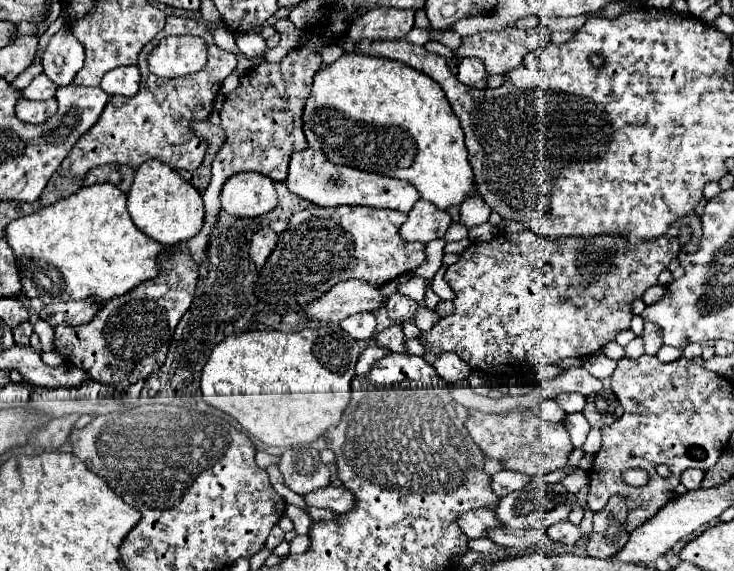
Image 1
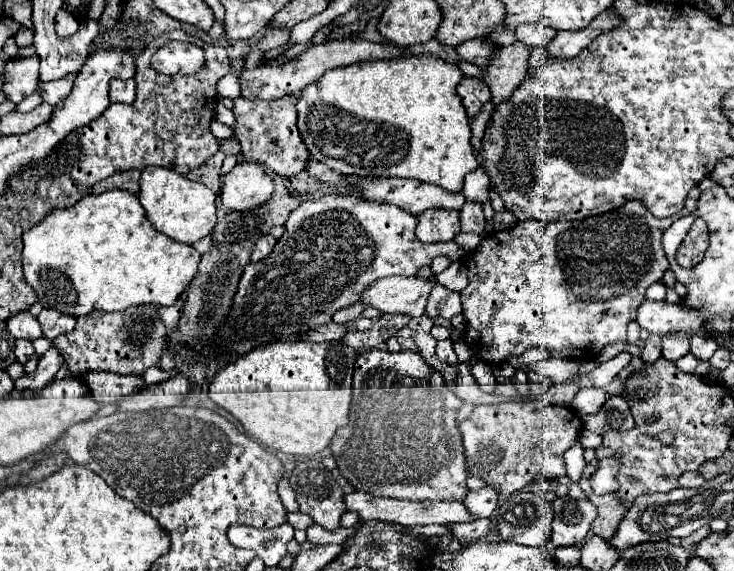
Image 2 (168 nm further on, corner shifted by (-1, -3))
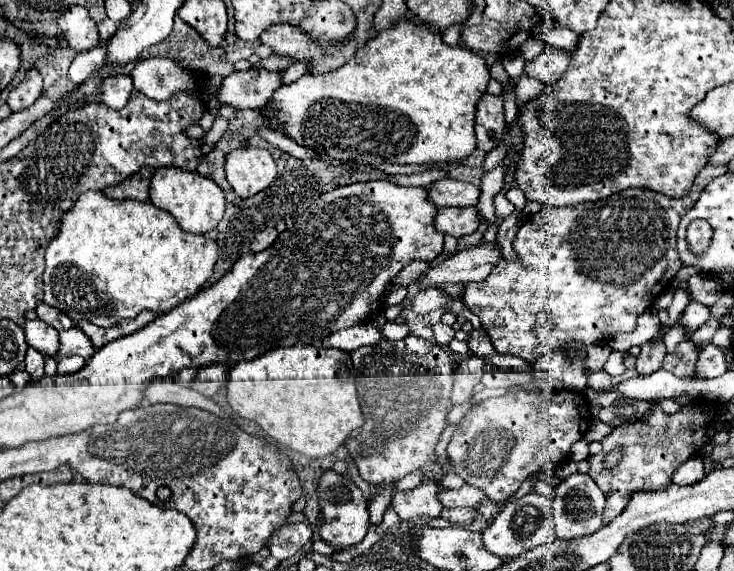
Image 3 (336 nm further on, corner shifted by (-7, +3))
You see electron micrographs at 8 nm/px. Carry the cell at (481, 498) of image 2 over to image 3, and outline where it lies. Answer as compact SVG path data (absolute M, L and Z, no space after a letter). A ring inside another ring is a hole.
M464 485L460 489L448 489L444 493L438 493L436 495L438 501L444 505L444 507L478 507L480 501L486 497L484 493L480 493L478 487L472 487L472 485Z

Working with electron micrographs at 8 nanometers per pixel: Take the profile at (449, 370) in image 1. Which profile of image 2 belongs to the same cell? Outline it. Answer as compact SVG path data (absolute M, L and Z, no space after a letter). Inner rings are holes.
M450 339L438 341L438 345L436 345L436 355L438 355L438 359L440 359L442 363L446 363L446 365L456 365L456 363L458 363L458 357L456 357L456 353L454 353L454 349L452 349L452 341L450 341Z

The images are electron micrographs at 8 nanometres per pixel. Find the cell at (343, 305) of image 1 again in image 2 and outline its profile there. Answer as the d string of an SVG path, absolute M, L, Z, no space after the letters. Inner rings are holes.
M384 277L370 283L358 303L378 309L378 313L406 313L420 317L426 307L426 299L434 285L418 277Z

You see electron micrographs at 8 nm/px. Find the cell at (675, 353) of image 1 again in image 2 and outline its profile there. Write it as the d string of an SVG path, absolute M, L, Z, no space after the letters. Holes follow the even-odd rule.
M670 335L670 337L662 337L662 355L668 359L668 361L678 361L680 357L684 357L690 349L690 339L684 339L684 337L676 337L676 335Z

